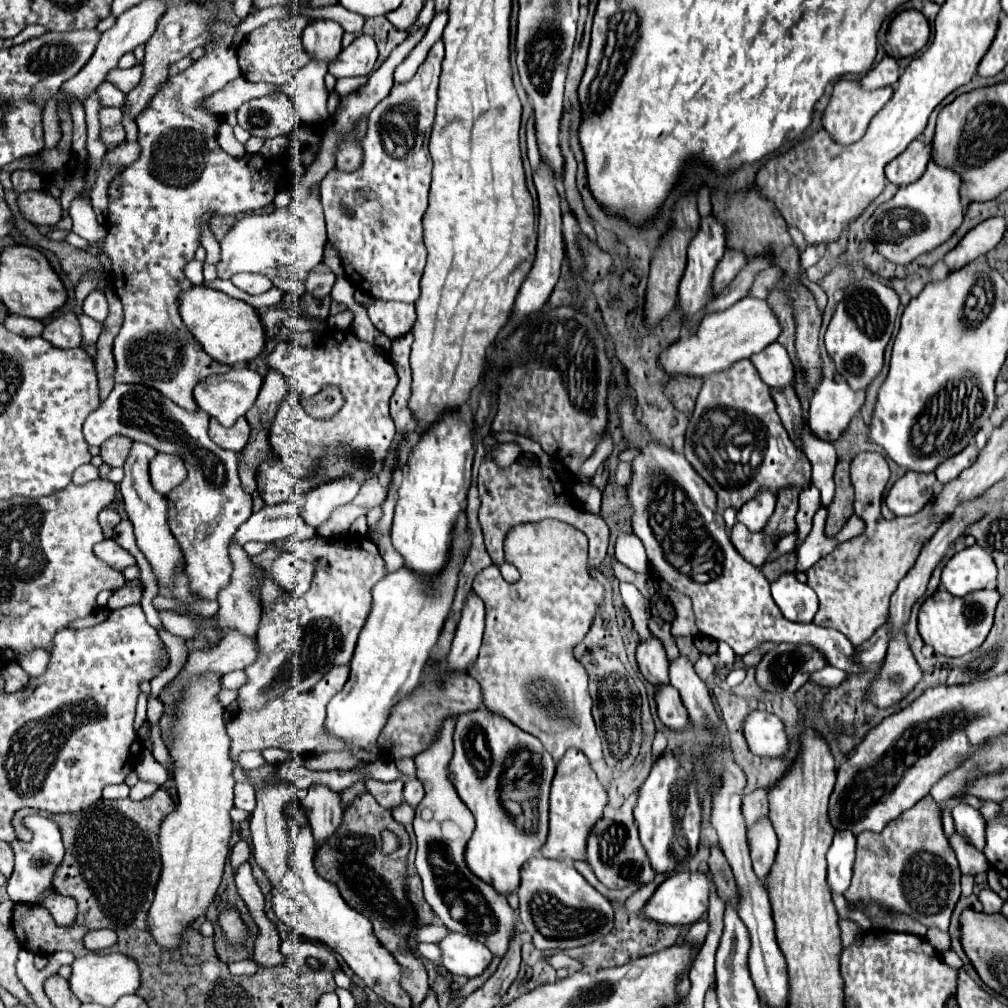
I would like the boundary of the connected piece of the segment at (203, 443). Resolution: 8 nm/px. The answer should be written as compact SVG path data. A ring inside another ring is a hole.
M116 384L106 402L100 404L96 412L92 412L83 424L83 434L90 446L100 446L104 440L108 440L114 434L122 434L134 442L144 442L158 452L164 454L176 454L184 460L188 478L180 488L174 488L168 494L168 524L178 540L184 556L186 556L186 574L190 578L190 592L196 600L218 600L218 592L224 590L232 580L232 560L228 554L228 540L232 538L232 532L250 518L252 514L252 496L242 490L238 466L240 466L240 452L218 448L210 436L208 436L208 412L196 408L186 410L168 400L162 392L148 388L144 384Z

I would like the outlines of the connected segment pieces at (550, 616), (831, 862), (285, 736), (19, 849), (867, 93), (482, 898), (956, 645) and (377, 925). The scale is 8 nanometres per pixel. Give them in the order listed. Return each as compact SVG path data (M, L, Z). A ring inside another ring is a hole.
M546 518L540 522L512 526L504 538L504 554L508 562L520 570L520 580L516 584L504 582L496 566L486 568L474 580L474 592L484 600L486 606L484 640L480 656L472 668L472 678L478 680L484 690L484 706L490 712L496 712L516 724L520 730L536 736L556 762L562 760L568 748L578 748L590 762L598 762L604 758L604 754L596 724L590 714L592 698L588 694L588 674L584 666L572 656L572 648L588 632L592 616L604 594L604 588L588 574L588 538L584 536L584 532L566 522ZM546 682L554 688L554 696L548 698L548 688L544 688L540 696L544 696L544 700L548 702L542 702L530 690L530 686Z
M836 832L832 848L828 850L828 886L834 894L844 894L850 886L854 848L854 836L848 836L848 832Z
M340 666L340 668L332 668L330 672L324 674L324 678L320 680L320 684L316 684L316 688L312 688L310 692L296 692L290 690L286 692L282 698L276 698L272 702L268 702L268 708L262 708L260 712L240 712L236 714L228 724L226 724L226 732L230 736L230 758L234 762L238 762L238 756L242 752L248 750L264 750L264 748L282 748L288 750L292 754L318 754L324 750L332 750L332 752L340 752L344 748L340 748L340 744L336 744L336 740L328 740L328 736L324 736L324 718L326 718L326 704L330 702L330 698L342 690L342 686L348 680L348 666Z
M28 816L24 824L34 832L34 836L30 842L14 840L10 844L16 854L16 866L8 878L8 896L14 904L42 904L52 890L52 880L64 860L64 844L60 840L60 830L56 824L52 824L52 820L42 816Z
M838 80L834 84L834 90L832 90L832 96L830 96L830 102L826 106L826 112L824 112L824 130L832 134L832 138L840 144L852 144L856 140L860 140L872 120L872 116L892 98L892 88L890 86L884 86L884 88L876 88L876 90L866 90L862 88L858 82L854 80Z
M458 714L444 718L430 746L414 756L416 778L422 780L426 790L426 796L418 804L414 818L414 834L418 840L416 870L424 884L426 902L432 906L444 926L452 932L464 932L472 938L476 936L476 940L488 946L494 956L504 958L516 932L518 914L508 906L504 896L496 896L488 884L476 880L476 876L464 868L464 844L474 832L474 820L472 812L464 808L464 802L458 798L458 792L448 778L448 764L454 754L452 734L456 718Z
M988 588L970 592L962 598L952 596L946 590L936 590L930 598L924 600L920 608L920 614L918 614L920 636L926 644L934 648L936 654L952 656L952 658L964 656L980 648L980 644L986 640L994 622L994 612L996 612L998 602L1000 602L998 590L988 590Z
M370 794L356 796L356 800L344 810L344 824L340 824L340 832L316 852L316 872L326 880L332 880L338 888L342 898L360 914L364 914L372 926L374 934L380 944L394 954L398 964L402 964L404 972L426 974L422 962L406 950L404 938L414 928L414 912L410 902L406 900L406 856L410 850L410 840L402 824L398 824L390 810L382 808ZM390 830L398 836L398 850L384 856L382 854L382 832Z

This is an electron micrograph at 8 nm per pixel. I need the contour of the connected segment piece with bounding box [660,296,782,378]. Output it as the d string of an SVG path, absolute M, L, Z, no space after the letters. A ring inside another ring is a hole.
M746 296L726 310L708 314L700 322L700 332L696 336L682 336L674 346L668 348L668 352L664 352L664 356L660 356L660 364L664 364L664 370L674 374L706 378L714 372L730 368L742 358L750 358L752 354L762 352L766 346L778 340L780 332L782 326L768 302Z

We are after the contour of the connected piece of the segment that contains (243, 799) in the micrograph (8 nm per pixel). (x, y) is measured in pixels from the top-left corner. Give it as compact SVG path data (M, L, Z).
M236 784L234 786L234 806L246 812L252 812L256 806L256 794L250 784Z

